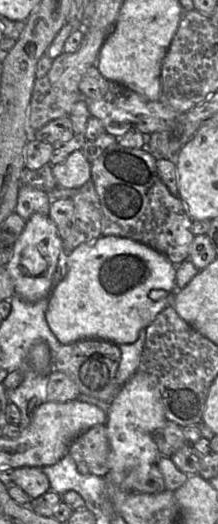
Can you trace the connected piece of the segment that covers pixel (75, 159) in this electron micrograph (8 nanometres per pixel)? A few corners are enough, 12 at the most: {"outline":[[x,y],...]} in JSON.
{"outline":[[82,150],[53,165],[58,187],[79,189],[91,180]]}

